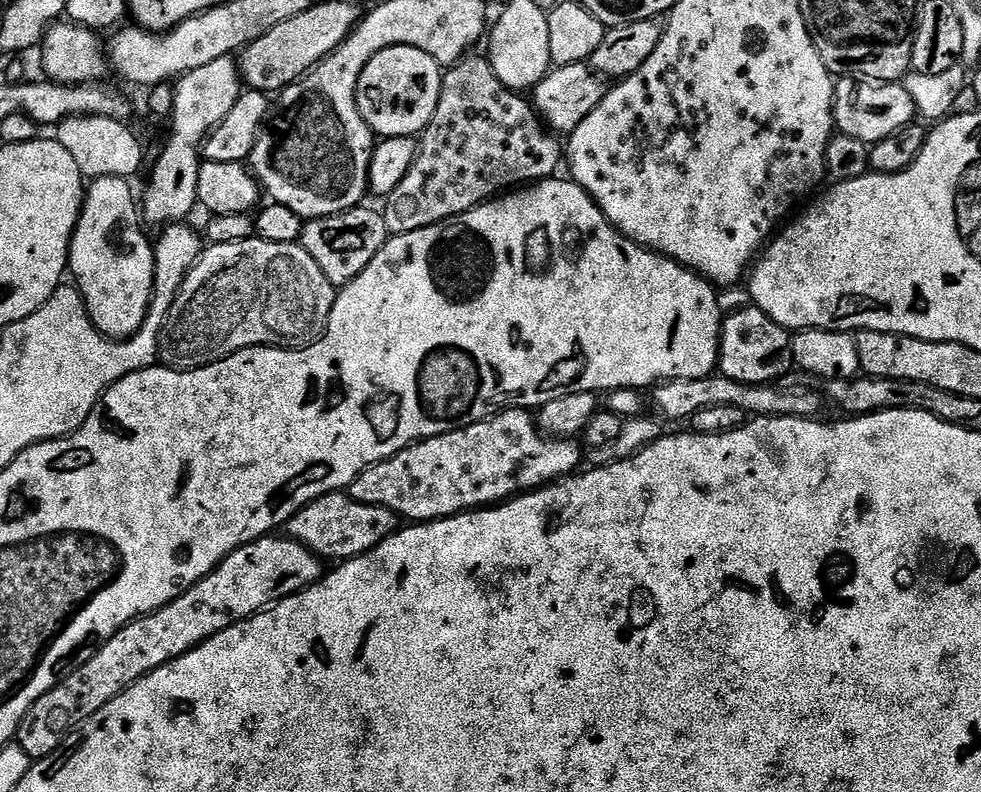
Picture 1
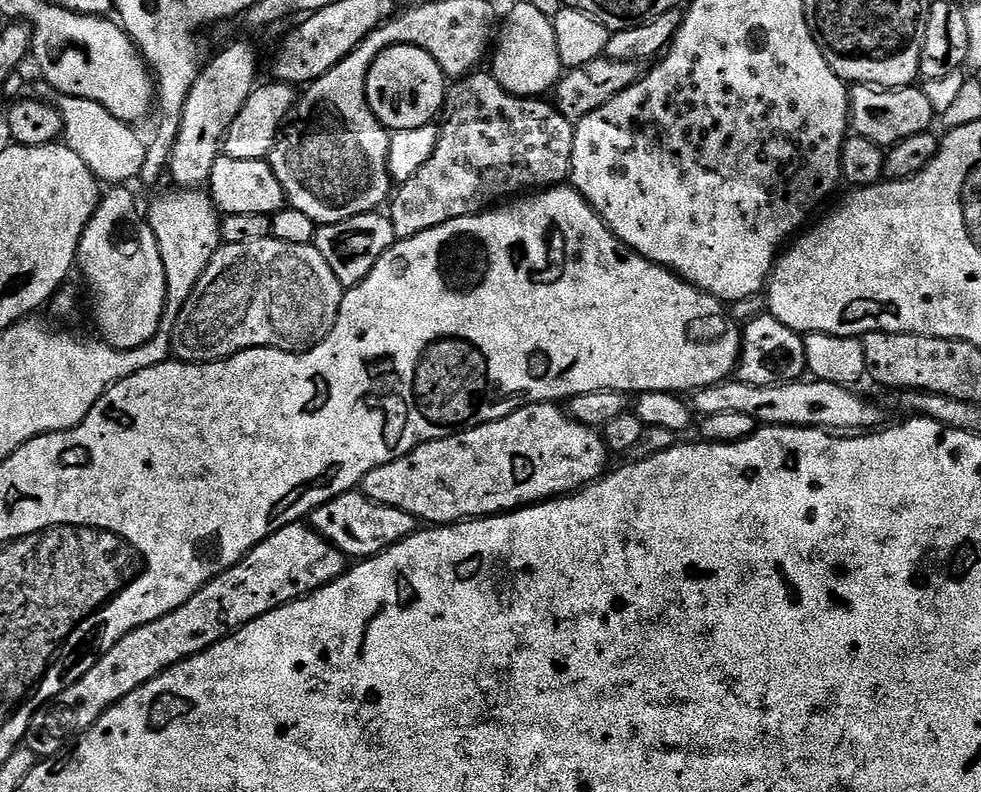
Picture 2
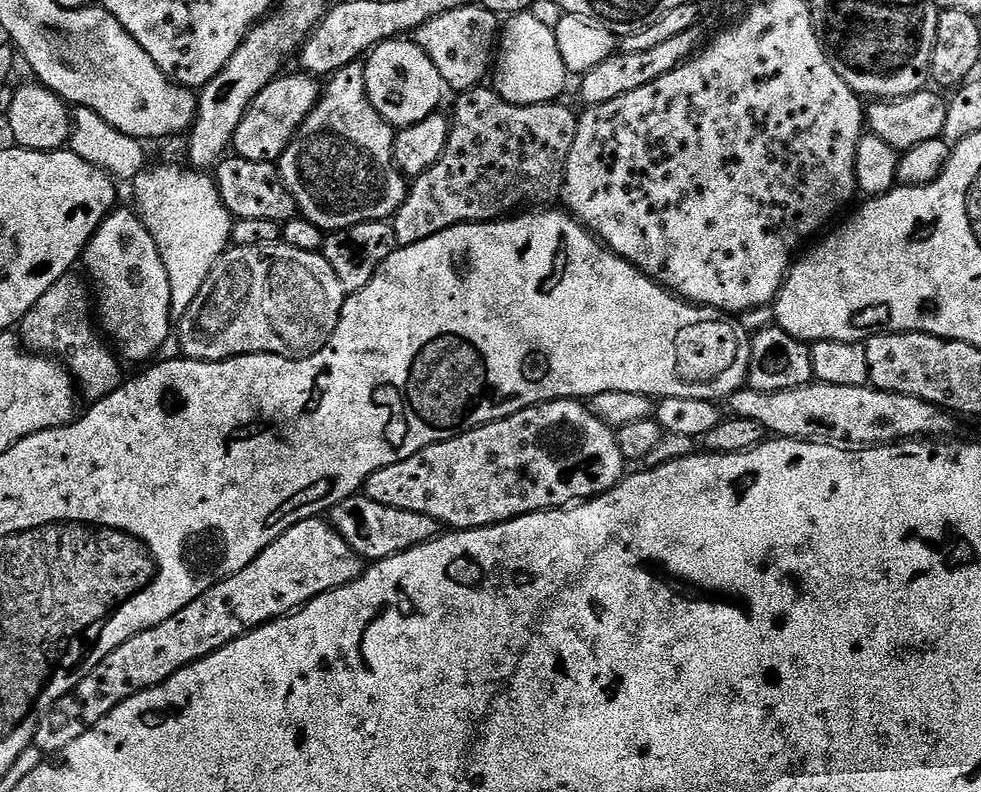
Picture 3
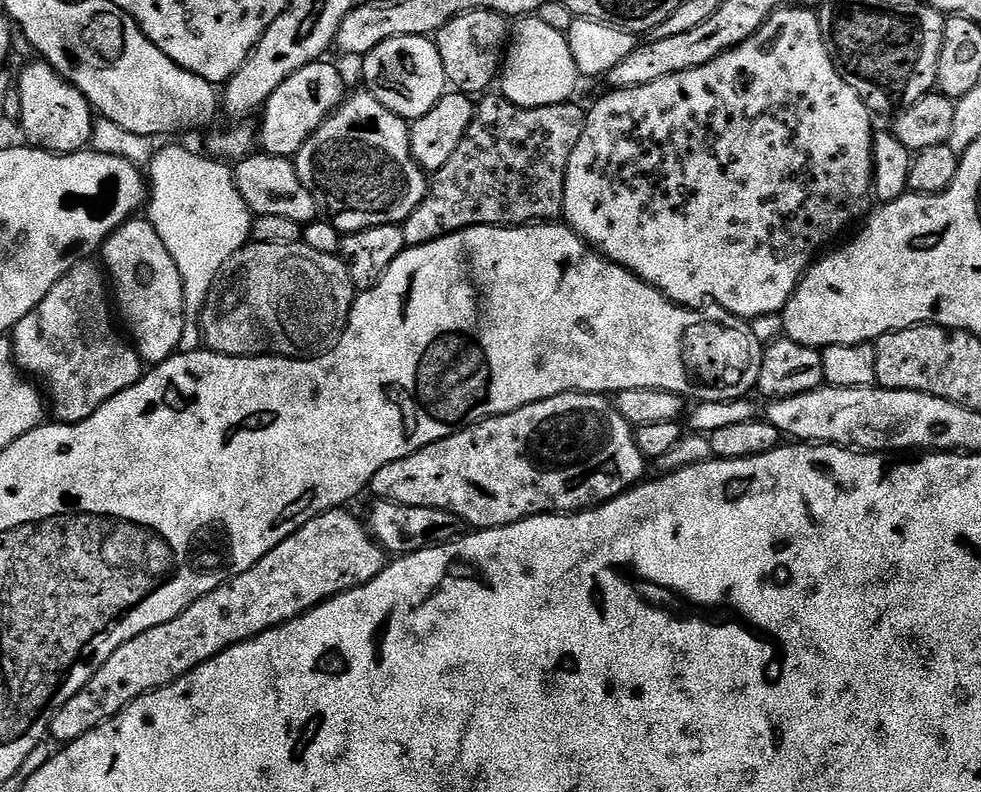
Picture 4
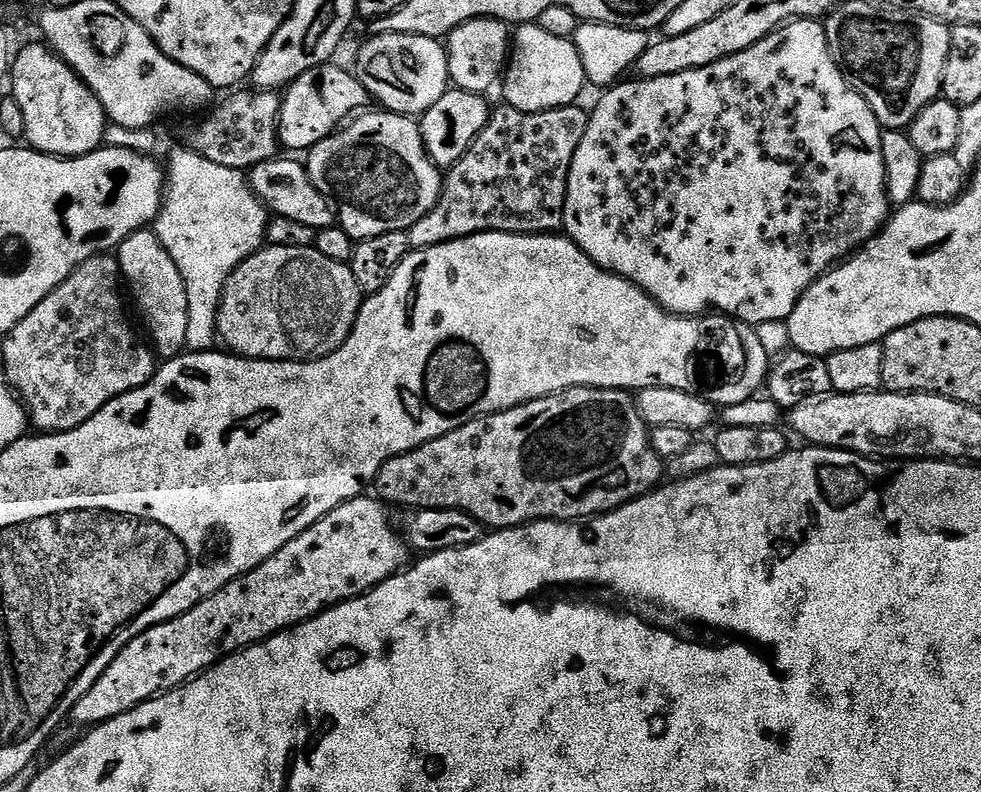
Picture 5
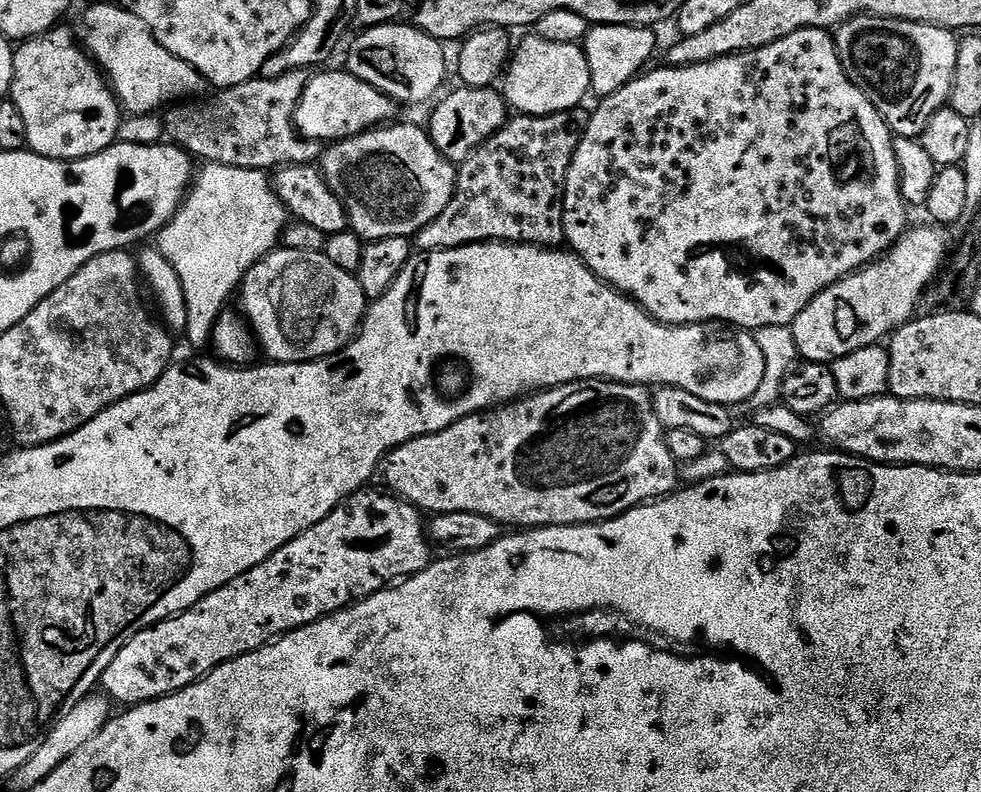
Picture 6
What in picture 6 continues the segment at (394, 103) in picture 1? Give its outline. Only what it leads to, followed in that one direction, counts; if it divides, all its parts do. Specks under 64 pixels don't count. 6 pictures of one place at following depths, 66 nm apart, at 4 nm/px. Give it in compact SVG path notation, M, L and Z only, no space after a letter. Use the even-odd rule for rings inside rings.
M402 23L363 29L348 52L346 68L401 105L424 104L444 84L445 45L411 23Z

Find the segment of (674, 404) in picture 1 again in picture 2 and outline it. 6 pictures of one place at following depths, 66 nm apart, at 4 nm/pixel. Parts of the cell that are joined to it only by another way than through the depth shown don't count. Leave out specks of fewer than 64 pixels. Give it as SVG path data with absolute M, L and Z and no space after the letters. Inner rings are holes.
M729 378L722 384L699 388L697 392L691 393L690 405L692 412L702 418L710 414L747 414L760 426L822 428L843 430L848 434L879 429L885 423L879 406L854 393L852 388L811 378L778 386L750 386L741 380Z

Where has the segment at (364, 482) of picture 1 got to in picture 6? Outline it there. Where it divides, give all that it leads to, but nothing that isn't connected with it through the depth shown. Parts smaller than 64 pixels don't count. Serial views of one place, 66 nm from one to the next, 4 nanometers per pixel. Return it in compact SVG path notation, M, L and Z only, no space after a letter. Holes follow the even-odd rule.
M575 380L573 384L559 384L556 388L537 390L523 398L517 398L507 404L493 406L482 412L475 412L450 426L446 430L426 434L390 450L378 469L379 479L384 479L383 487L393 496L399 496L407 504L419 508L424 514L442 512L465 512L466 514L486 514L486 518L496 520L501 526L516 524L517 529L548 528L551 524L596 524L600 520L609 520L621 516L639 504L659 500L662 496L671 496L681 483L681 465L668 449L666 429L654 414L652 392L643 384L617 384L614 380Z

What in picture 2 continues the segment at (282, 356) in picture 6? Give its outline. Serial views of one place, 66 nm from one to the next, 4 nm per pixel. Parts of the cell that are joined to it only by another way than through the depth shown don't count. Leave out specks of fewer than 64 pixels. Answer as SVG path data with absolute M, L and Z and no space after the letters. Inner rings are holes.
M275 238L267 239L244 240L241 244L221 243L220 248L210 258L202 278L198 278L188 302L175 313L176 321L170 325L172 333L171 355L177 361L185 364L213 364L216 360L225 360L228 356L245 352L251 348L277 348L283 352L309 352L314 346L318 346L328 338L330 330L334 330L334 322L338 318L338 310L342 306L346 290L338 282L338 278L334 278L334 270L330 270L326 258L322 258L322 254L318 254L315 243L295 244L294 242L282 242Z

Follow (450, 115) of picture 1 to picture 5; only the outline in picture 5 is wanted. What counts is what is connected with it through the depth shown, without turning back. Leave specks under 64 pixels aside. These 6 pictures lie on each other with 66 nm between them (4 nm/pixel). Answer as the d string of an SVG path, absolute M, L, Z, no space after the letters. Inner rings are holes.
M576 104L551 108L545 112L493 107L482 134L474 138L467 154L455 166L447 169L434 210L408 229L409 249L438 246L447 240L466 238L479 232L513 232L523 236L559 233L564 226L564 203L574 150L578 150L578 142L582 142L582 134L586 134L588 118L589 113L583 112Z

